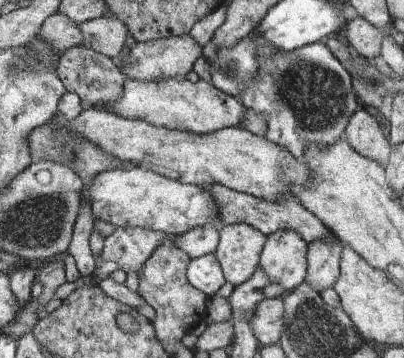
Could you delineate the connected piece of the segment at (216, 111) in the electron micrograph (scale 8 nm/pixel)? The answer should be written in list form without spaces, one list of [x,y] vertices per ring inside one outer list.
[[[185,78],[160,82],[125,79],[120,100],[106,104],[105,108],[124,118],[140,118],[152,125],[188,130],[194,134],[208,134],[222,128],[240,127],[244,112],[247,112],[247,107],[239,99],[216,89],[209,81],[199,80],[192,83]]]

